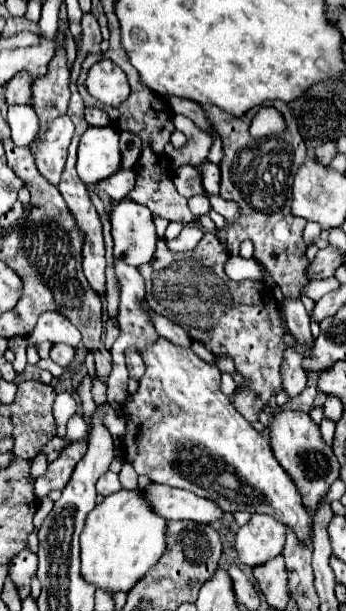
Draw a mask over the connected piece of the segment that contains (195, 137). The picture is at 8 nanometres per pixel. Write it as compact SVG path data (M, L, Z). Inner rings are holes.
M175 116L173 124L177 130L181 130L187 136L187 142L183 148L175 148L167 158L171 160L171 170L177 170L181 166L199 166L207 160L209 148L211 148L211 134L209 132L201 132L195 128L195 124L191 120L187 120L185 116Z

